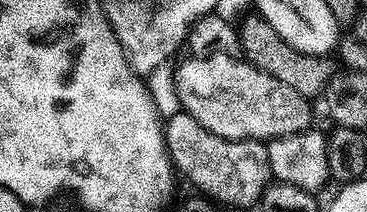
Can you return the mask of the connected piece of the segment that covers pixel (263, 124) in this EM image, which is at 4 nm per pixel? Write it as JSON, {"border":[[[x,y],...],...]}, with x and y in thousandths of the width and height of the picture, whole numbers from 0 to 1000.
{"border":[[[613,255],[534,264],[510,274],[510,288],[474,344],[490,514],[520,542],[537,575],[548,575],[559,613],[602,651],[736,670],[752,660],[757,642],[796,642],[812,623],[834,623],[850,599],[850,476],[834,453],[809,443],[809,425],[777,406],[777,387],[755,387],[744,349],[722,349],[670,278]]]}

